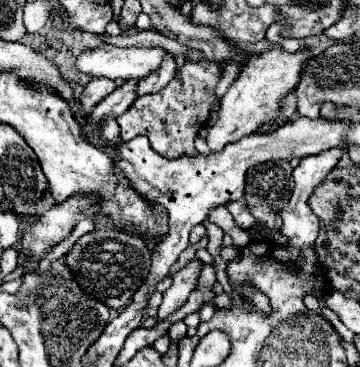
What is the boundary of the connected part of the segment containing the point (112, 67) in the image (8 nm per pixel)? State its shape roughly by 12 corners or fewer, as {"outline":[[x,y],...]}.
{"outline":[[163,48],[81,52],[75,68],[95,78],[143,78],[159,68]]}

